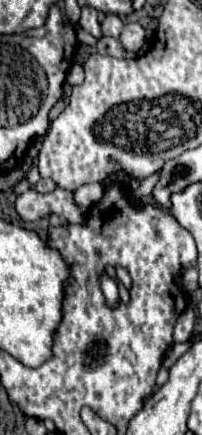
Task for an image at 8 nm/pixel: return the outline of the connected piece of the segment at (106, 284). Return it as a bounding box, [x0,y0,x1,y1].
[100,272,120,308]

